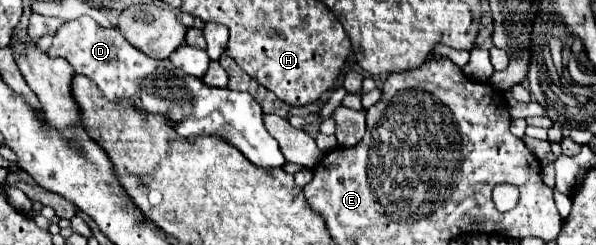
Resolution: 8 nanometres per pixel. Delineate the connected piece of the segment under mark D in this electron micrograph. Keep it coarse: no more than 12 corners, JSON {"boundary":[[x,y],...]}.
{"boundary":[[89,16],[51,56],[113,102],[163,112],[181,136],[219,134],[249,162],[285,156],[247,92],[211,88]]}

